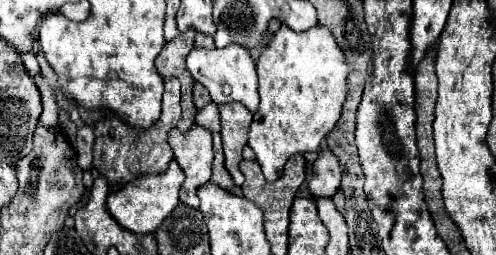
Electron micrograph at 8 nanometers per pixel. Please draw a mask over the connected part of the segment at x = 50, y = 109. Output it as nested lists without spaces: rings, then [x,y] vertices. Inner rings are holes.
[[[38,74],[34,82],[42,94],[42,116],[40,116],[38,124],[44,128],[58,128],[58,106],[56,106],[54,88],[50,86],[50,82],[42,74]]]

